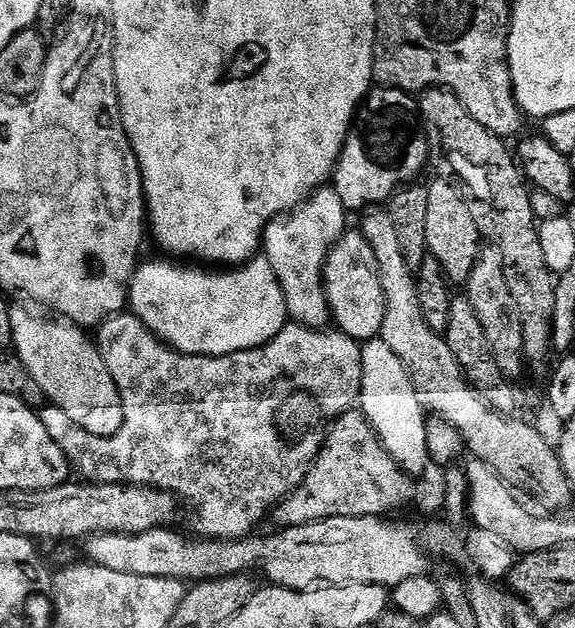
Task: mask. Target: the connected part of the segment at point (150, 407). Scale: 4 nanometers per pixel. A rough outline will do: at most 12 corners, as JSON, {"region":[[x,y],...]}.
{"region":[[286,323],[184,355],[96,328],[123,425],[47,433],[90,483],[244,539],[354,410],[362,344]]}

